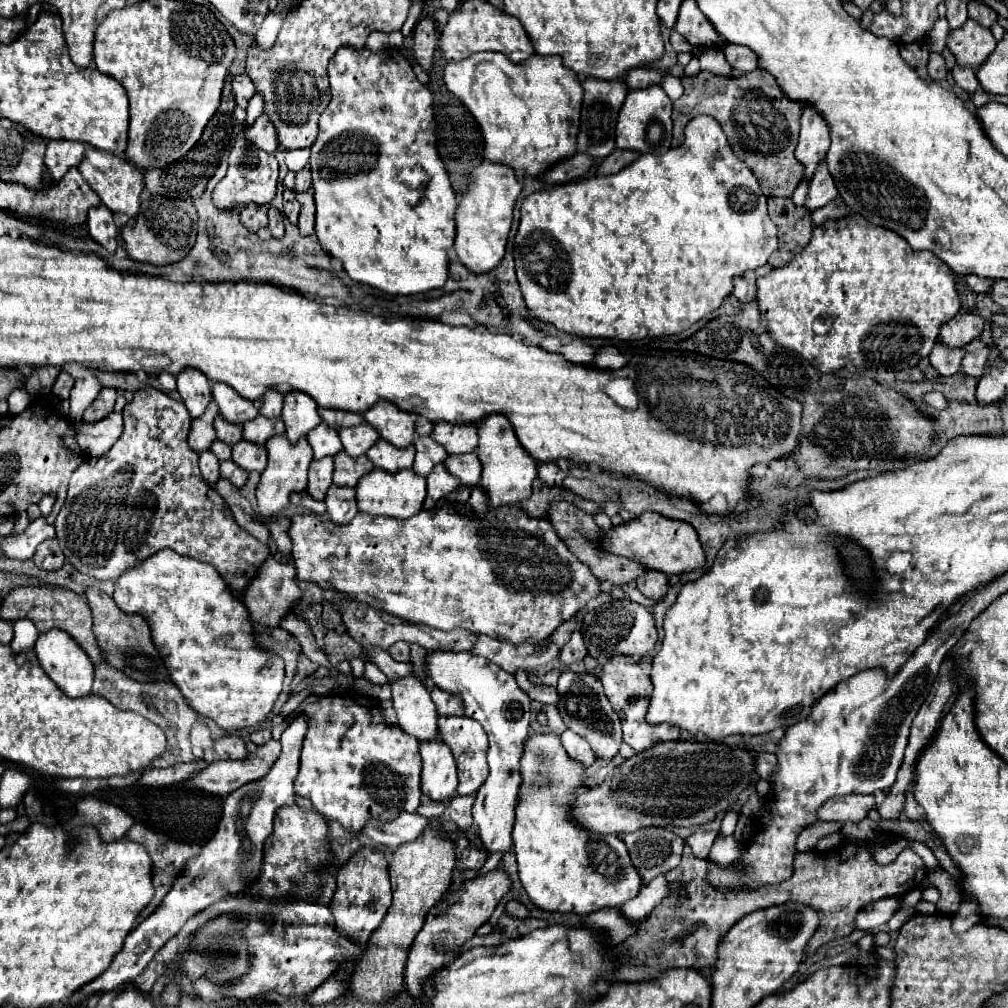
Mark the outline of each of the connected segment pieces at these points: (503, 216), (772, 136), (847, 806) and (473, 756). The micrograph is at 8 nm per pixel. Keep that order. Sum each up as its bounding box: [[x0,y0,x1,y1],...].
[[454,161,522,273],[672,69,804,197],[818,795,874,823],[440,717,488,795]]

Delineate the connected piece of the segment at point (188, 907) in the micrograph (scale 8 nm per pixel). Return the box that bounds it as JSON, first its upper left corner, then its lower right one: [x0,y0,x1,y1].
[84,715,308,993]

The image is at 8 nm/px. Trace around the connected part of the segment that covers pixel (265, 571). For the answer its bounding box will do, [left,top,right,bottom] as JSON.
[242,555,302,627]

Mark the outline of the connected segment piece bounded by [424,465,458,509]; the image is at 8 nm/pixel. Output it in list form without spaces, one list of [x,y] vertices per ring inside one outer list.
[[[436,465],[432,473],[426,477],[426,481],[428,481],[428,495],[424,501],[424,509],[434,507],[440,499],[450,495],[458,487],[458,479],[452,477],[444,465]]]

